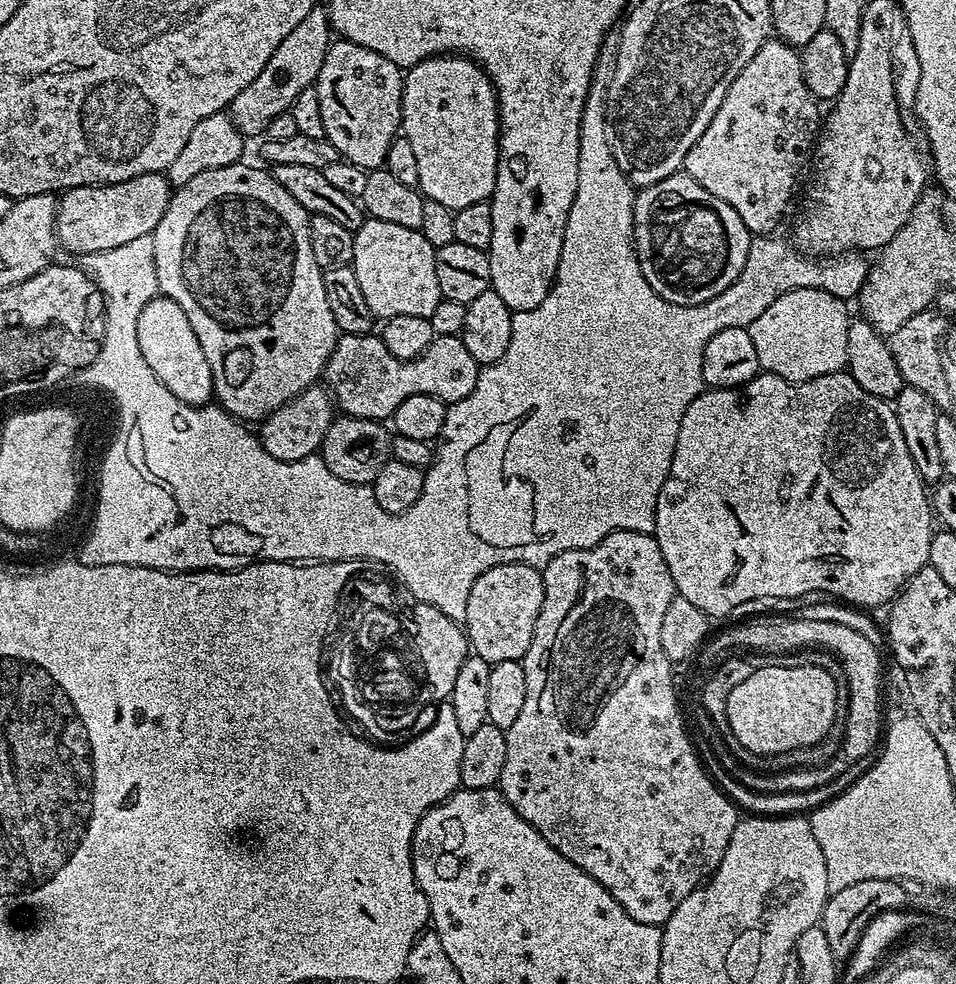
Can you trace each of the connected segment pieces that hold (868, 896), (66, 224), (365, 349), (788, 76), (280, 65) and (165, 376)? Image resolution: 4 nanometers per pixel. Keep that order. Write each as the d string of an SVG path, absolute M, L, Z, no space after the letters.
M870 878L866 882L858 882L854 886L846 886L842 890L831 893L820 916L818 927L826 934L826 942L830 945L830 954L834 954L837 962L847 962L855 952L856 944L863 932L883 912L898 911L908 903L908 892L903 883L886 878Z
M164 172L142 174L117 184L91 184L69 188L56 206L56 242L61 249L76 252L77 257L91 252L114 250L134 238L151 236L166 214L174 189Z
M340 334L324 367L322 380L343 415L384 422L414 394L430 394L447 405L466 398L478 386L481 367L470 350L466 350L460 336L436 336L418 358L399 360L386 350L379 335Z
M769 38L763 46L742 66L742 74L734 78L718 114L710 118L710 126L702 130L702 138L690 146L684 159L683 171L688 173L698 186L710 190L714 198L722 198L742 218L749 233L768 234L780 220L780 215L788 208L792 200L792 191L796 188L796 179L814 152L814 141L822 127L822 104L806 86L802 78L800 54L792 45L783 40Z
M327 7L312 8L310 14L302 18L302 22L298 22L298 26L294 26L294 30L290 30L290 34L282 38L282 42L278 42L278 50L274 50L274 54L270 54L270 62L262 66L262 74L258 74L258 78L254 78L254 82L250 82L250 86L246 86L246 90L242 90L238 98L234 98L230 105L234 126L238 126L238 130L248 138L259 132L260 135L267 133L270 122L274 122L278 114L289 111L294 98L298 98L302 90L315 85L318 70L322 70L322 62L332 43L334 33L328 20Z
M158 294L142 306L142 314L138 314L138 350L142 350L142 358L146 358L146 366L154 370L158 382L162 382L174 398L197 406L213 399L210 362L206 362L206 354L202 354L202 346L198 343L198 334L194 334L194 326L190 326L178 302Z

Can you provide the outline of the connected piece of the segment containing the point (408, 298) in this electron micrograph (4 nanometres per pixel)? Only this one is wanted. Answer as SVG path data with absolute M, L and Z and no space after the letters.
M365 219L362 227L355 229L352 237L354 242L354 258L350 267L358 278L358 286L362 290L362 298L366 298L366 306L372 311L373 317L381 321L394 318L398 314L418 314L431 318L434 306L442 299L438 290L438 273L434 271L436 249L426 242L426 238L417 229L406 226L394 226L394 222Z

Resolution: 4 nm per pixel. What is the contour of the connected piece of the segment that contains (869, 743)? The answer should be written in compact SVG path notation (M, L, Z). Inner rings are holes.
M811 614L804 616L752 616L741 624L725 630L721 636L713 635L707 646L729 648L733 644L737 650L745 653L761 652L764 658L782 655L790 646L823 646L831 650L836 659L845 668L849 679L849 716L845 720L844 740L840 752L827 761L828 768L792 768L789 772L776 772L767 776L764 772L752 772L746 777L746 783L754 792L801 792L814 790L818 786L826 786L839 781L840 775L847 768L855 766L863 756L872 756L872 747L882 740L882 724L880 728L880 652L877 641L866 638L855 630L849 630L839 622L818 622ZM788 644L794 644L788 646Z

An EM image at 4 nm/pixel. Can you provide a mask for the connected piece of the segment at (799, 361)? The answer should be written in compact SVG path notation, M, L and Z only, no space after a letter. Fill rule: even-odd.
M803 288L790 290L778 298L778 302L758 314L754 322L747 327L750 339L754 342L754 351L758 353L758 362L765 372L772 372L791 384L801 384L810 378L818 378L822 374L834 374L845 371L848 362L848 316L849 305L839 300L834 294L826 294L826 290Z

